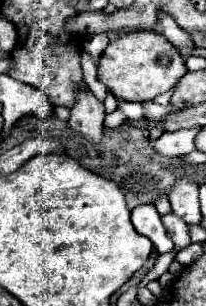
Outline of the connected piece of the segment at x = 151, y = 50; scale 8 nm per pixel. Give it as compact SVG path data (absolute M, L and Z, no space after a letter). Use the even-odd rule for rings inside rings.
M139 30L113 40L97 62L97 72L99 82L103 82L107 90L113 92L119 100L145 102L153 100L157 94L171 90L181 80L181 76L185 76L187 68L183 56L163 34Z

